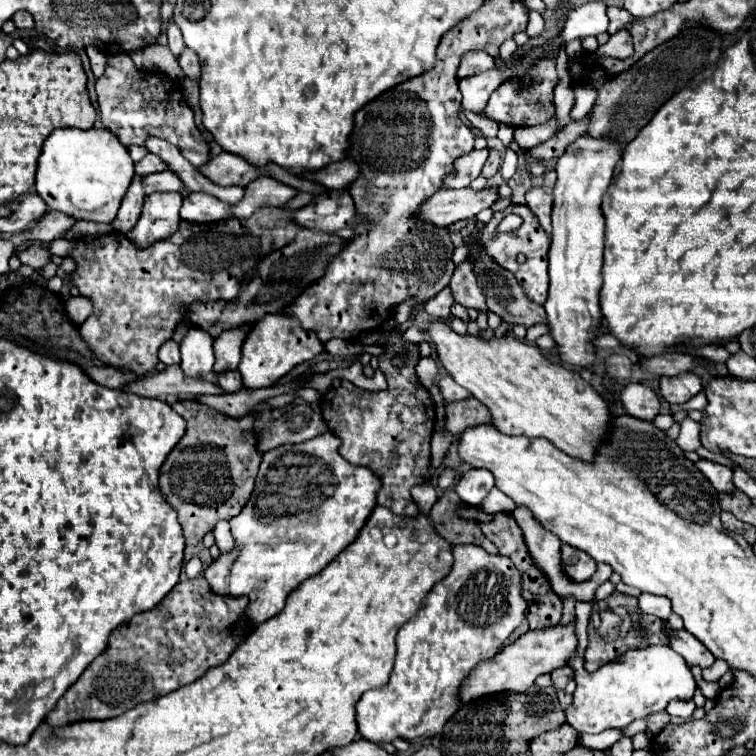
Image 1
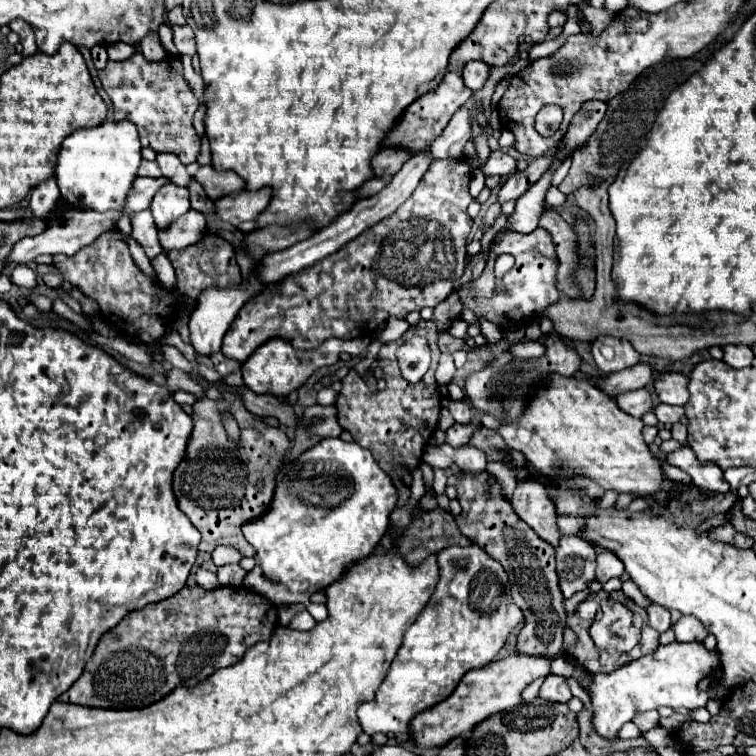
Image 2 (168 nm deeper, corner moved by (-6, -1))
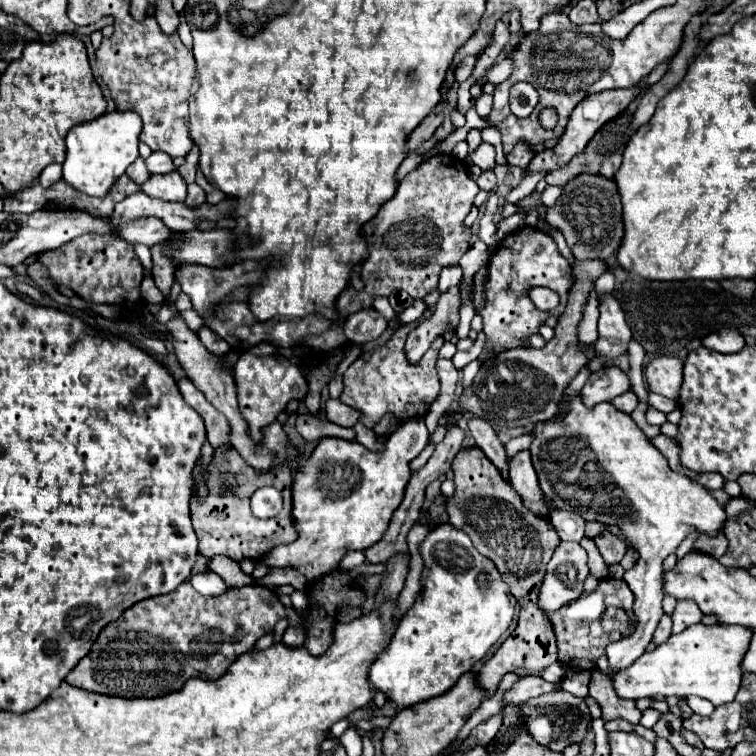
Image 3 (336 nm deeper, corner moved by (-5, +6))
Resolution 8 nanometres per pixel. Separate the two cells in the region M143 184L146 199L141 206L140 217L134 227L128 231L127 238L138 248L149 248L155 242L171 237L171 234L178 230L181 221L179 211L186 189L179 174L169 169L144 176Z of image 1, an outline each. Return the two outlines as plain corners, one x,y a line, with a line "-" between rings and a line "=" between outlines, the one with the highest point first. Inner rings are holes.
162,170
155,174
148,174
143,177
144,193
146,195
153,193
183,193
186,194
186,189
179,174
173,170
=
153,193
146,195
140,217
127,233
138,248
149,248
155,242
171,237
180,225
183,193

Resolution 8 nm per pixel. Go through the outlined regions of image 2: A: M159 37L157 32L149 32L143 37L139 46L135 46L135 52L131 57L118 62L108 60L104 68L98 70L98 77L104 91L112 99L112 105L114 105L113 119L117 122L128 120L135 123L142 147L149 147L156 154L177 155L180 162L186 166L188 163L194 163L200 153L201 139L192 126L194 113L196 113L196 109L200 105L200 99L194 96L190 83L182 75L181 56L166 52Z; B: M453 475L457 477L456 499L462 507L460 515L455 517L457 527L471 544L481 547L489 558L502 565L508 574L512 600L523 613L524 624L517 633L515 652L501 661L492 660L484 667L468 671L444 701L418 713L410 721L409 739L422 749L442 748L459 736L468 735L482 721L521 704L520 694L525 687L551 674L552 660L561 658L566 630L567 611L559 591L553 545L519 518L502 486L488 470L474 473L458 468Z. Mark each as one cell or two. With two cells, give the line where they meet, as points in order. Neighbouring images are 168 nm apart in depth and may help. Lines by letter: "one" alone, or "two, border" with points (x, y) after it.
A: two, border (139, 46), (143, 56), (150, 61), (160, 60), (167, 52)
B: two, border (515, 652), (549, 658), (551, 660)

